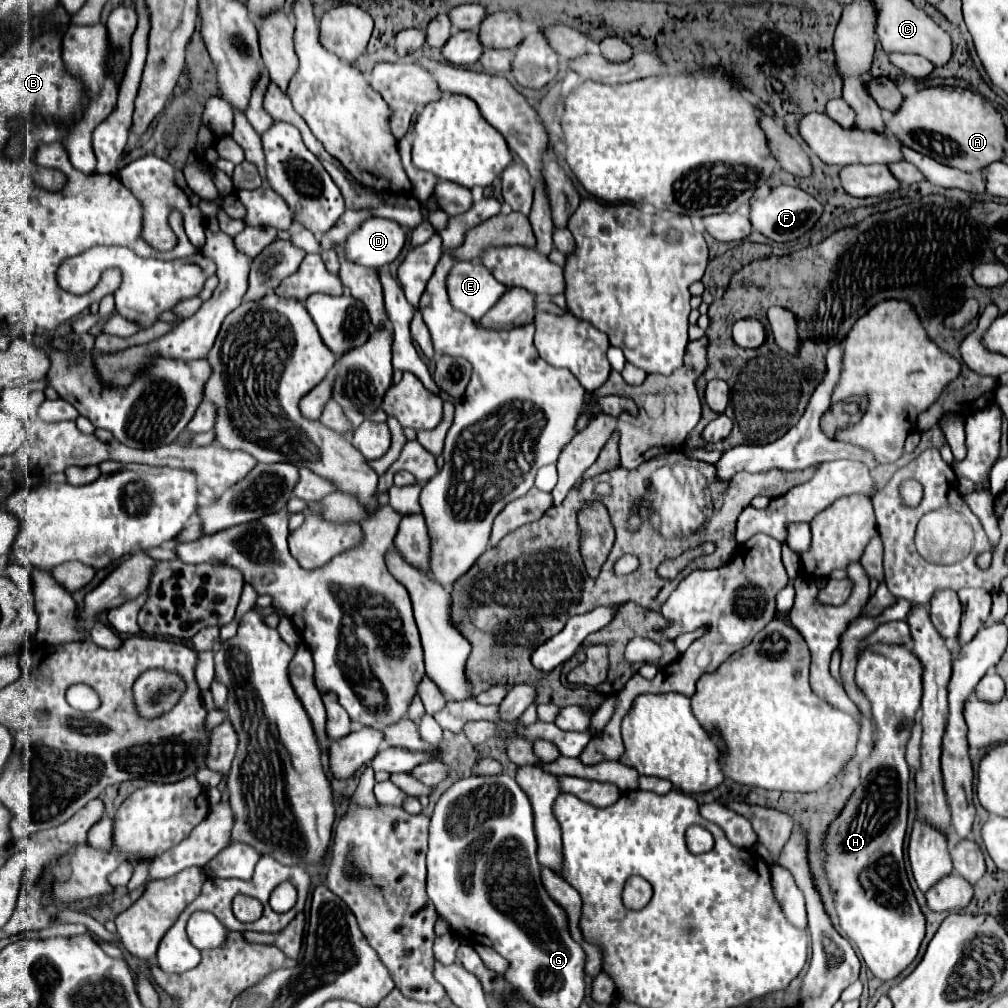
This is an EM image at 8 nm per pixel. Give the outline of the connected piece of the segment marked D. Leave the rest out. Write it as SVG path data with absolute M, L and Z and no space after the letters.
M372 217L348 237L346 255L348 259L360 265L376 269L392 263L400 255L404 245L406 231L400 223L382 217Z

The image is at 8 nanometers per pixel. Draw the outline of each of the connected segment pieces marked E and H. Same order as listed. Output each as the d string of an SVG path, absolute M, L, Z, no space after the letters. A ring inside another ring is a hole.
M456 261L448 273L446 287L452 307L474 321L484 317L506 291L480 261Z
M876 643L874 647L866 647L862 651L856 667L856 683L872 703L876 721L876 745L870 757L860 765L860 787L848 799L842 815L832 823L828 831L826 871L836 893L836 909L846 937L854 941L874 977L884 983L896 979L916 959L920 943L926 935L926 919L910 887L902 853L908 819L908 765L904 753L910 739L910 727L922 699L922 663L908 647Z

